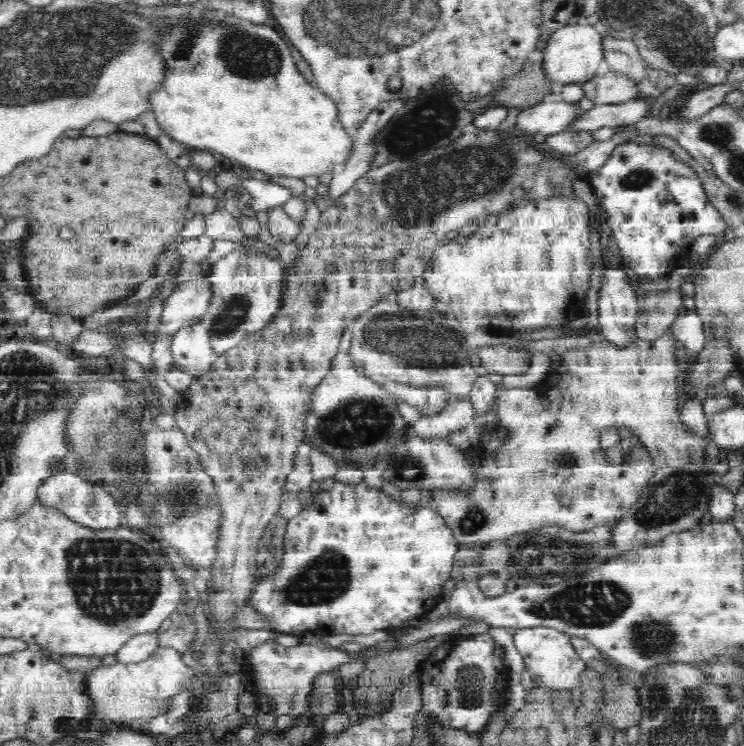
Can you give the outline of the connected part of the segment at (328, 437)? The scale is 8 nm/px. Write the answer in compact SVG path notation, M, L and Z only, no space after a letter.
M338 351L333 360L332 370L324 377L312 398L312 414L306 422L305 441L311 446L322 447L336 462L356 460L362 462L362 447L388 444L394 434L412 434L411 422L402 417L402 401L386 391L383 382L366 376L358 370L355 360Z

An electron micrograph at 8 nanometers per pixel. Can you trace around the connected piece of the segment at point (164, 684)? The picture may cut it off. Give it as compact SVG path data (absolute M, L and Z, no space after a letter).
M158 646L156 650L142 660L136 662L120 662L110 666L100 666L92 670L90 676L90 696L92 700L92 713L100 720L119 721L130 728L143 730L146 722L154 716L166 714L173 707L173 696L184 692L184 685L191 682L195 677L195 672L182 660L182 652L171 646Z

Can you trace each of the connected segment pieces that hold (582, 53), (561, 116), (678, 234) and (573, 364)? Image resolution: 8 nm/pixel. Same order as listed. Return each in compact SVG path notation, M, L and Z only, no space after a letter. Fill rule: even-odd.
M586 22L559 28L548 42L546 52L542 54L547 77L551 78L558 87L576 80L590 80L600 68L600 62L606 58L604 55L606 38L608 38L607 32L599 24L590 25Z
M557 95L521 110L517 125L528 134L553 135L570 128L584 113L578 107L578 100L568 102Z
M627 140L618 144L605 163L589 173L588 182L601 201L601 208L606 214L606 226L610 226L624 262L646 282L668 278L670 270L676 268L674 262L678 262L684 252L690 252L688 248L692 248L698 236L721 234L728 226L709 199L701 174L669 146L659 142L638 144L634 140Z
M670 332L662 334L653 341L645 341L640 339L637 343L627 346L625 349L618 349L612 345L608 345L606 340L597 341L596 344L583 351L570 351L561 355L561 363L557 371L547 376L543 382L537 384L532 390L526 388L504 388L498 390L500 392L497 408L497 419L499 425L506 427L508 431L508 439L505 444L498 450L492 452L494 460L482 460L483 477L477 484L477 487L471 493L464 493L454 489L436 489L428 490L424 488L410 488L402 490L401 500L412 505L420 507L430 507L434 509L440 516L444 517L446 525L453 533L454 540L457 540L460 545L475 545L476 543L487 544L494 540L503 540L512 538L516 534L522 534L526 530L534 530L548 524L558 526L563 529L583 532L588 531L594 526L599 526L607 523L620 522L621 518L628 512L628 508L632 506L632 502L636 500L638 491L646 486L646 482L650 480L650 476L654 473L655 468L668 467L671 470L681 468L688 461L701 462L705 456L706 446L712 442L713 438L710 430L707 430L700 436L697 432L692 431L688 425L682 422L680 415L680 403L678 402L678 376L684 370L680 366L678 357L676 356L678 348L677 338ZM619 427L628 427L634 432L636 444L631 450L624 455L622 465L616 470L611 469L605 458L605 452L600 446L600 434L607 429L618 429Z

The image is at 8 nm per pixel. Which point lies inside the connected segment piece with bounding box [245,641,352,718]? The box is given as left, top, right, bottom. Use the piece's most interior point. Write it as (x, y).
(286, 674)

